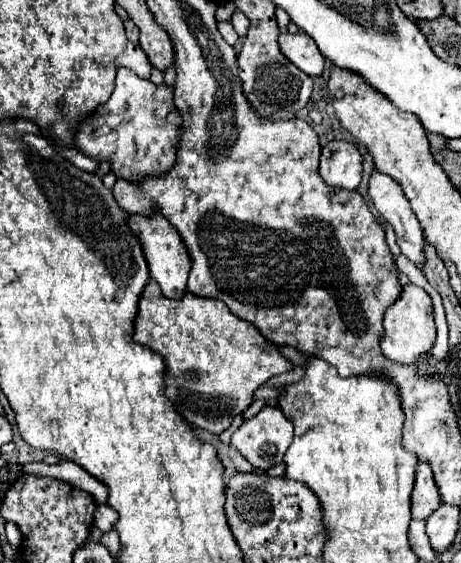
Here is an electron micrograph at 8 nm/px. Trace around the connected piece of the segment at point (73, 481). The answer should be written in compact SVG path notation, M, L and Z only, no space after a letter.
M60 461L56 465L46 465L46 463L24 463L20 465L22 473L28 475L44 475L44 477L52 477L52 479L62 479L64 483L70 483L70 487L78 487L82 491L90 491L90 495L94 495L96 503L106 503L106 485L102 485L100 481L96 481L90 473L86 473L80 465L72 463L72 461Z

